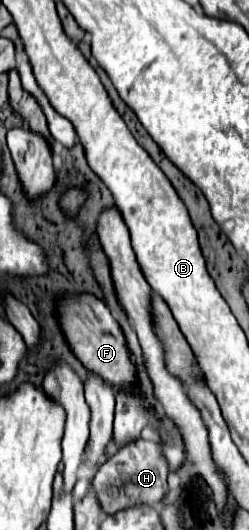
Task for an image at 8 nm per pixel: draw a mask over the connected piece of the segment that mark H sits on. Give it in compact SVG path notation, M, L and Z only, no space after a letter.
M139 438L119 448L119 452L99 468L97 476L93 478L93 490L105 514L115 514L119 510L127 510L127 508L141 506L141 504L153 506L161 502L165 494L169 492L167 474L169 474L167 460L161 452L161 446L157 442Z

